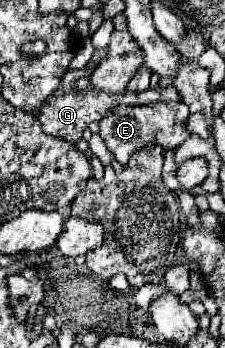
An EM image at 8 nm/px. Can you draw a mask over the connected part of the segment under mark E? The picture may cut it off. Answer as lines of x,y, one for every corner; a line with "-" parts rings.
163,101
155,105
117,105
99,123
99,135
103,137
107,149
115,155
115,159
121,165
125,165
129,157
141,145
147,145
147,143
157,143
163,149
177,149
185,139
189,139
187,117
189,117
189,109
181,101
173,101
173,103

